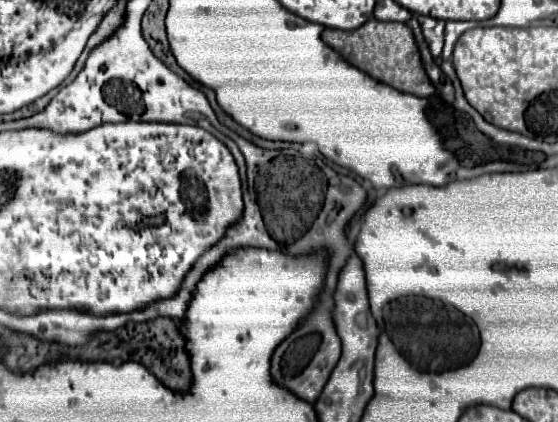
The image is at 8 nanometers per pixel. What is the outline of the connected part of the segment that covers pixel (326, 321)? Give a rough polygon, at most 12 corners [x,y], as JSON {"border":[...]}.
{"border":[[332,299],[272,357],[276,383],[310,403],[340,359]]}

